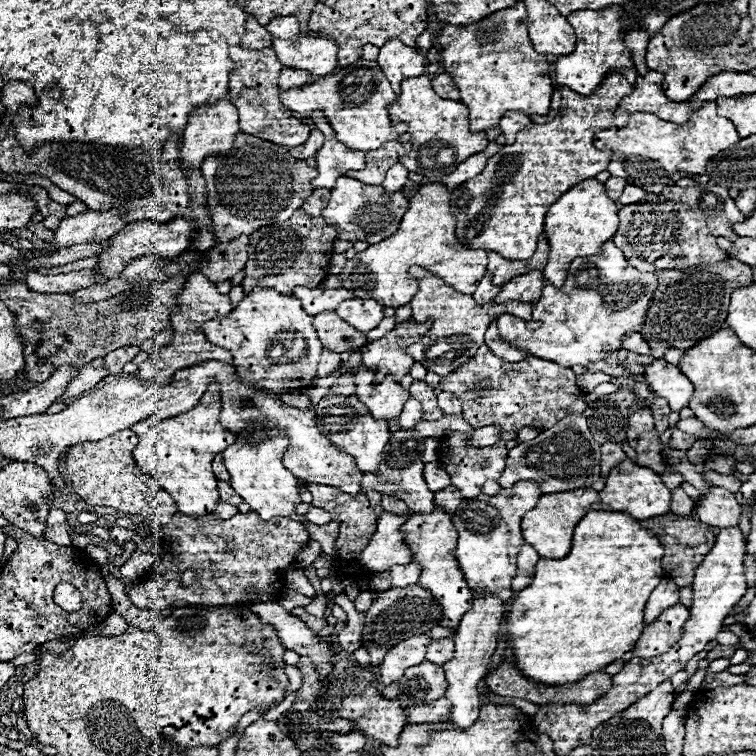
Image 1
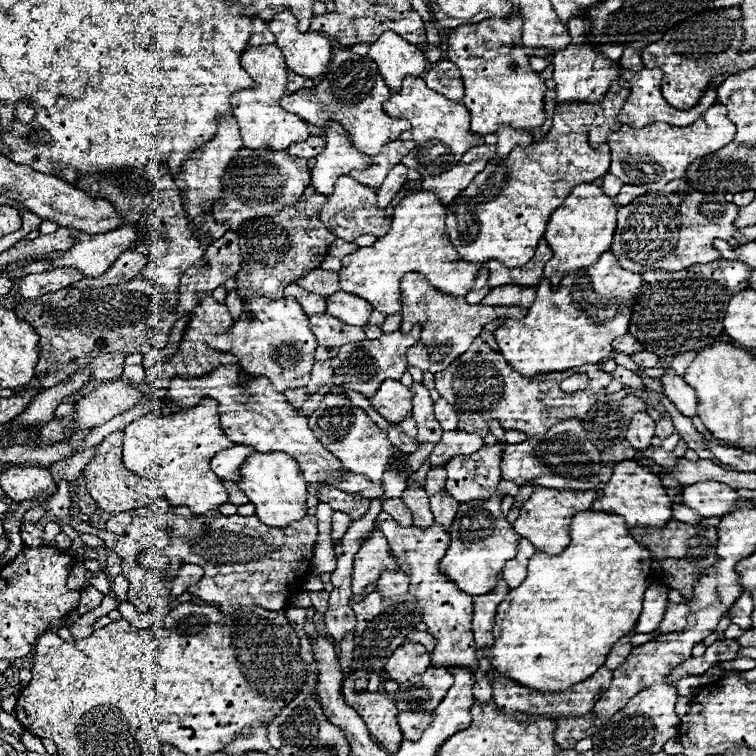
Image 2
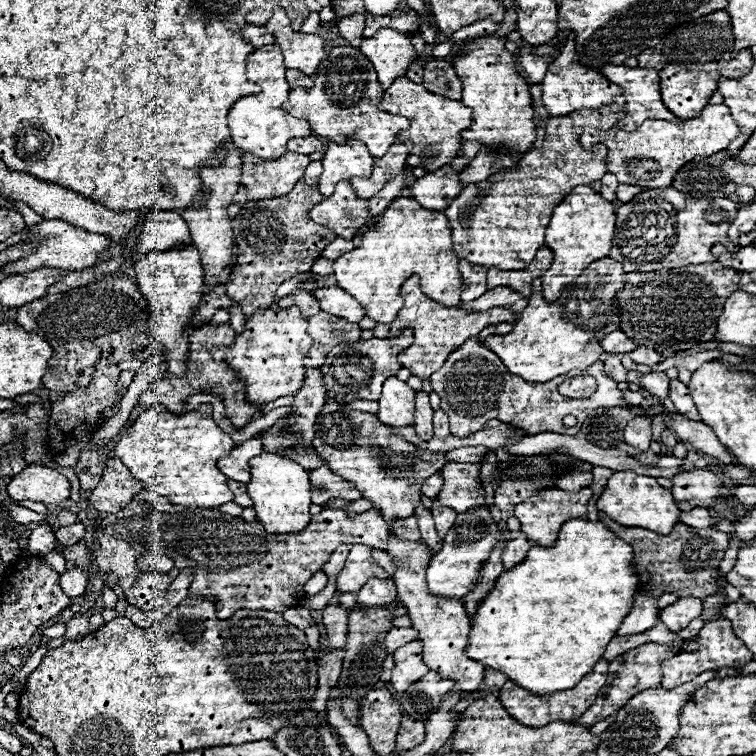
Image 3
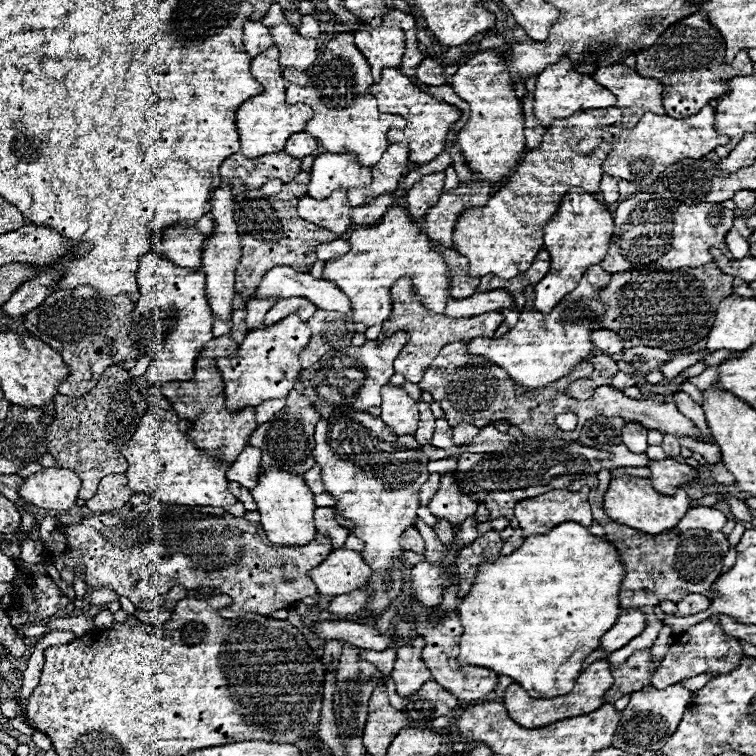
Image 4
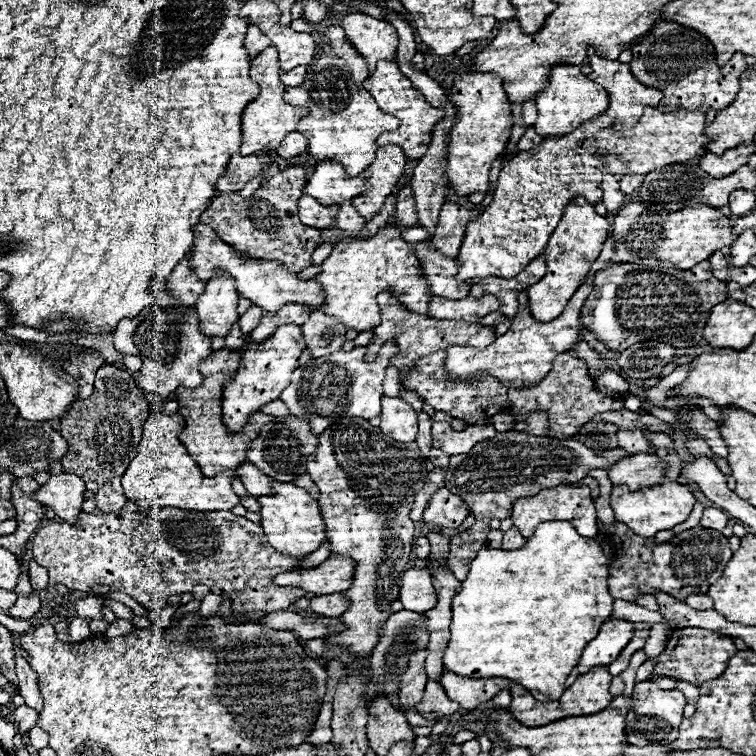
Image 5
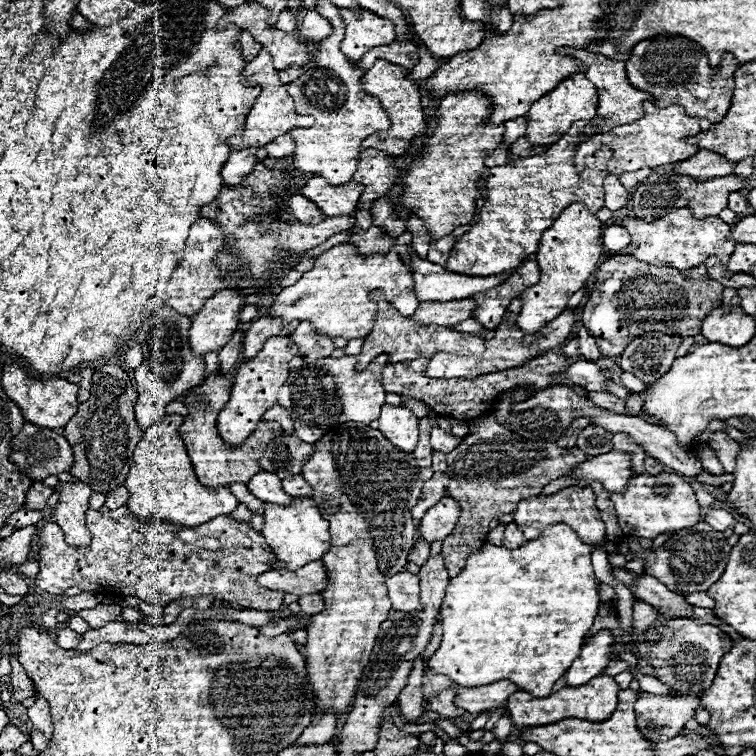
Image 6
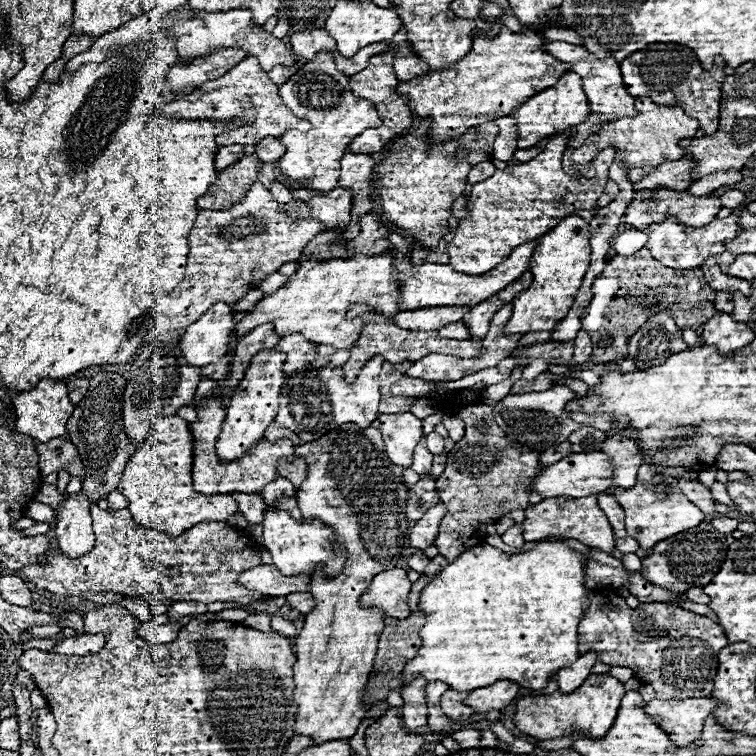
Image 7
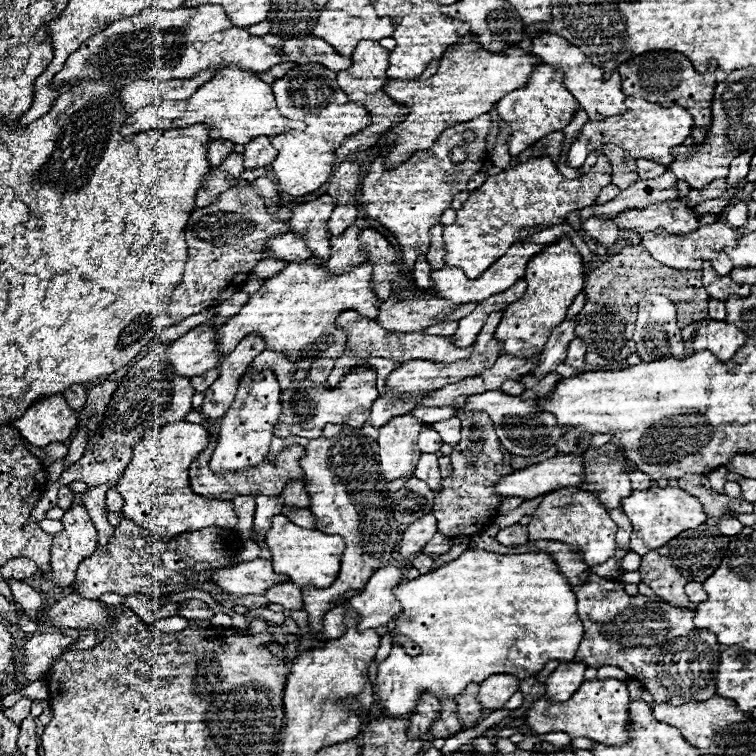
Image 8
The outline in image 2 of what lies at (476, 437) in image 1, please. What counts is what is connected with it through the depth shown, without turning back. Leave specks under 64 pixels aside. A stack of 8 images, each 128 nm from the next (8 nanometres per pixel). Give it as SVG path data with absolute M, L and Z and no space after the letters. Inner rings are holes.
M450 430L448 436L444 434L442 440L432 450L432 464L444 466L450 458L460 454L474 454L484 446L484 436L468 434L462 430Z

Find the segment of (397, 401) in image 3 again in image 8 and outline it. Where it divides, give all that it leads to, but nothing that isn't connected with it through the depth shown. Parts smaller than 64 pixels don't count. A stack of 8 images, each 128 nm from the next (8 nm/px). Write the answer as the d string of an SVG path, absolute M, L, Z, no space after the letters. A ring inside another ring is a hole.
M412 414L394 416L380 428L380 466L386 480L396 480L414 472L420 458L416 438L422 430L422 422Z

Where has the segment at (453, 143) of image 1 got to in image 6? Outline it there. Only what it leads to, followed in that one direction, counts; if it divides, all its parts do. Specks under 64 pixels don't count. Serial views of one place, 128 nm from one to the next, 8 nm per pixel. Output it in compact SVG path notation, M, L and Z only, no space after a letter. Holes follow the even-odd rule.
M376 60L372 70L368 70L362 76L362 80L360 80L362 88L380 100L380 104L384 106L386 114L392 120L390 130L376 132L376 134L368 136L362 142L362 148L376 146L378 150L386 150L386 152L392 152L394 156L402 156L402 154L410 154L412 152L412 140L426 132L426 114L424 114L424 108L420 102L420 84L418 84L418 80L410 80L408 74L410 72L406 68L400 68L396 64L384 62L384 60Z

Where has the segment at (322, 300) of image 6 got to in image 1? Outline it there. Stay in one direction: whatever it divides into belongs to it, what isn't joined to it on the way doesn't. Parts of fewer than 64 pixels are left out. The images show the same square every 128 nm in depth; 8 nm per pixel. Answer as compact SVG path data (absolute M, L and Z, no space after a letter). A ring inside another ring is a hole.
M424 184L412 196L410 208L400 222L400 228L390 238L384 238L378 244L372 244L364 252L358 252L352 260L346 262L344 272L340 274L342 288L352 290L356 298L372 298L382 306L404 306L408 304L416 290L418 282L408 276L408 268L414 264L428 266L430 272L442 276L446 284L462 294L474 294L476 282L486 274L488 256L484 250L468 250L456 242L456 220L450 212L450 192L444 184Z

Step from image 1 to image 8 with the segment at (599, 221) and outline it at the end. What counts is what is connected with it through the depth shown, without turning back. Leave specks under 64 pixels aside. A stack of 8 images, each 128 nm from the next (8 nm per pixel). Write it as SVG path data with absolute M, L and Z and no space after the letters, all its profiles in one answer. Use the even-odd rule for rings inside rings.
M560 238L540 254L532 256L526 266L524 280L528 282L524 296L506 308L504 318L496 328L496 338L504 342L504 354L512 354L516 358L528 358L544 348L552 328L566 318L570 304L584 288L582 258L570 238Z

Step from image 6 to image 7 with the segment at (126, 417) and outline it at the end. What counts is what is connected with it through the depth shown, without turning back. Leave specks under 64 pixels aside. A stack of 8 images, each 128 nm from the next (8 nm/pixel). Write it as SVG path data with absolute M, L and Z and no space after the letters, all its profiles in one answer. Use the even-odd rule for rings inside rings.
M98 372L90 378L86 398L74 408L74 414L66 426L70 442L76 446L80 460L84 462L84 470L88 470L88 476L82 478L82 494L86 494L92 504L116 490L130 456L138 448L138 442L130 440L124 432L124 390L126 378L116 372Z

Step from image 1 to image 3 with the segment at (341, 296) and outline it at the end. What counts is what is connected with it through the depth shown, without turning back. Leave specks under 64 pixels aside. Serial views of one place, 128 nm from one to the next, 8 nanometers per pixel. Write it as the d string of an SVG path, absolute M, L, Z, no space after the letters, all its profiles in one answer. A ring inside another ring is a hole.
M294 290L292 294L284 296L278 300L280 308L288 308L288 306L300 306L302 308L302 316L314 316L320 312L320 306L316 306L316 298L312 298L312 294L308 294L306 290Z

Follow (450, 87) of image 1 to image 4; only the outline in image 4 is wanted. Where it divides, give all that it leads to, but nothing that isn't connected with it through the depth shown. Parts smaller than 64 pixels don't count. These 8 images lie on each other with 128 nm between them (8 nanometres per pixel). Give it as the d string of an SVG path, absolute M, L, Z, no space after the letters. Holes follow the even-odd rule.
M426 58L418 66L416 76L418 76L418 80L422 84L428 84L428 86L444 86L444 84L448 84L446 76L444 76L444 68L436 60L432 60L432 58Z

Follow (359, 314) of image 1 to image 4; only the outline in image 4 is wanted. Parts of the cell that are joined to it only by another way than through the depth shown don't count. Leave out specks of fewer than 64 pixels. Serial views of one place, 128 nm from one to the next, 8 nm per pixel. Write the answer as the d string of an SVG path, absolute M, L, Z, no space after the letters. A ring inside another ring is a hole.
M276 266L272 268L260 282L256 298L294 298L302 296L314 302L320 310L332 310L332 312L350 312L352 306L348 306L348 300L332 282L324 278L312 278L312 274L300 274L290 266Z

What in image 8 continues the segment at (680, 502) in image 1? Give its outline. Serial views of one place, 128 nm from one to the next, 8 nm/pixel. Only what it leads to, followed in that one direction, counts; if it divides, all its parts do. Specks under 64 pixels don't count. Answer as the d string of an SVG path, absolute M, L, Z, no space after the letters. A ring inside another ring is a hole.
M722 518L722 520L718 522L718 528L720 528L726 536L736 536L744 526L742 526L736 518Z

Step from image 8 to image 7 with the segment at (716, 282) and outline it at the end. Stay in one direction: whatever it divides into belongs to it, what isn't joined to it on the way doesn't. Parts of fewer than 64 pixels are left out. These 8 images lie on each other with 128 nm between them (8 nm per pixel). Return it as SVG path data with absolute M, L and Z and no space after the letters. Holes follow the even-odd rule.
M708 258L708 260L704 262L702 270L704 270L706 282L708 282L714 290L718 290L718 292L730 292L730 294L742 292L744 296L750 294L750 280L742 280L742 278L734 278L734 276L724 274L724 272L720 270L720 266L716 264L714 258Z

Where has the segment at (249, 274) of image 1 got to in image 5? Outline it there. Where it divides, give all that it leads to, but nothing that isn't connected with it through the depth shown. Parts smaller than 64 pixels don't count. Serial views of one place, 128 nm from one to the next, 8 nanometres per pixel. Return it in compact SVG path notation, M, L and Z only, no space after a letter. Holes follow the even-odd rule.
M294 166L276 174L248 198L242 198L236 192L220 192L220 196L216 196L210 208L200 216L200 222L210 224L212 230L236 250L236 254L256 260L280 260L290 270L302 272L312 264L312 252L324 242L318 228L304 226L298 220L296 202L302 196L306 180L304 168Z

